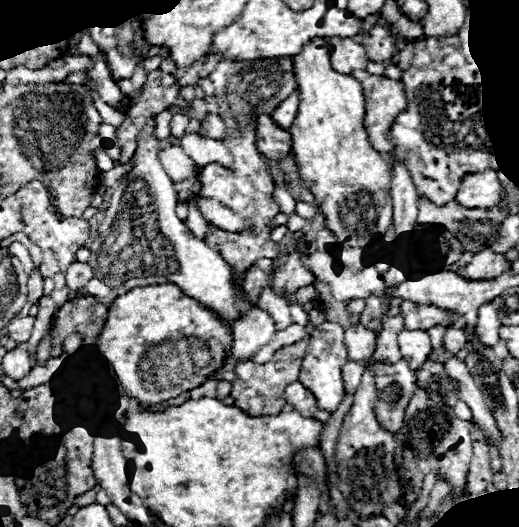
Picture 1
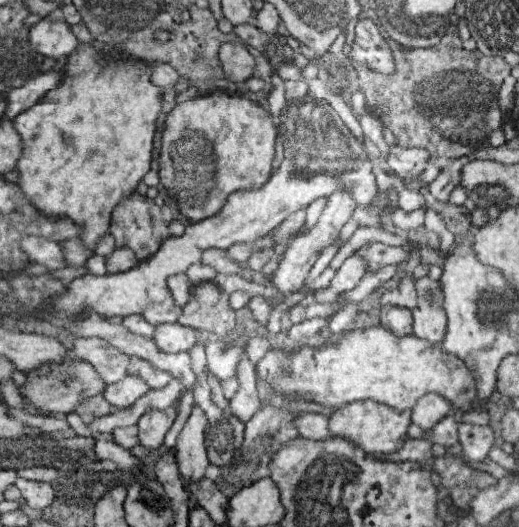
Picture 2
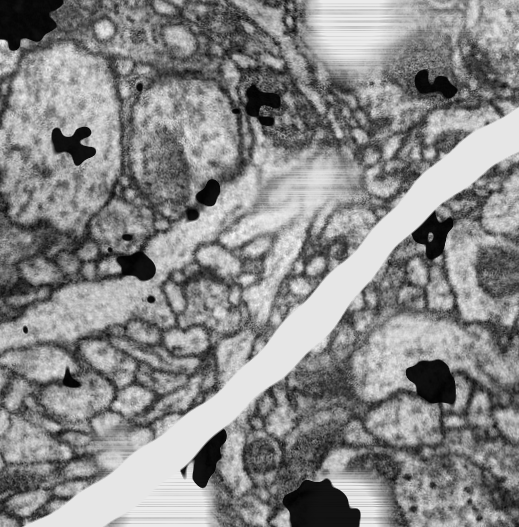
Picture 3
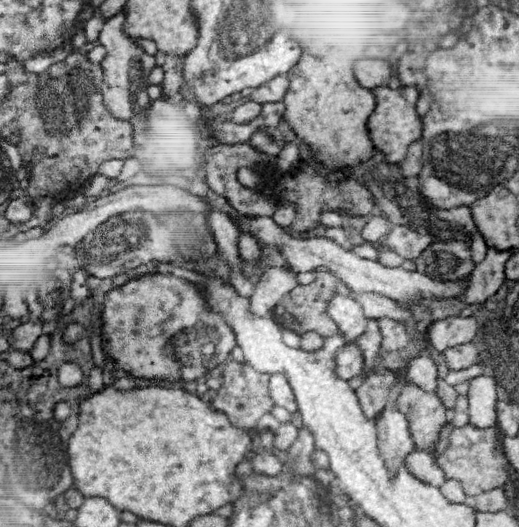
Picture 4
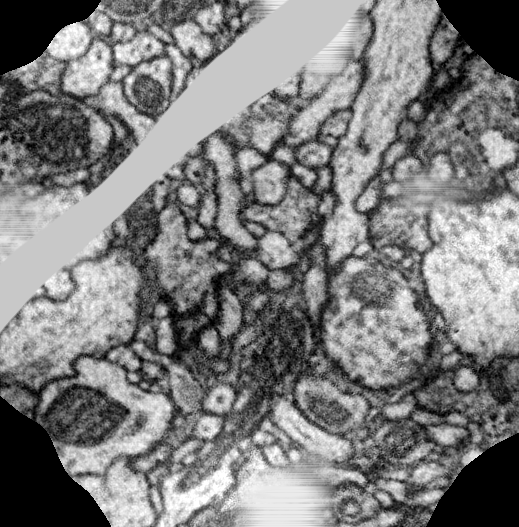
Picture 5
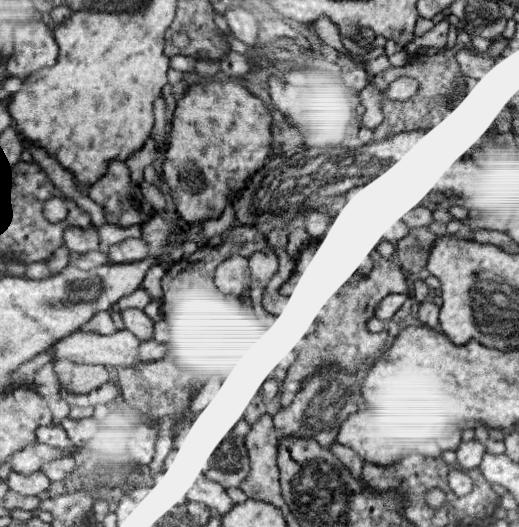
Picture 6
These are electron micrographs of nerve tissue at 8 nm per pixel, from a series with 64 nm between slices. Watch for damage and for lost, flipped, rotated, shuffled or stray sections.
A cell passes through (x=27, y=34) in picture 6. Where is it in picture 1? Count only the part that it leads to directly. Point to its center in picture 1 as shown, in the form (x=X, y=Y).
(x=93, y=521)

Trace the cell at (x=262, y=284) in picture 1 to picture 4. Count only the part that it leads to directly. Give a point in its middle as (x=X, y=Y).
(x=249, y=249)

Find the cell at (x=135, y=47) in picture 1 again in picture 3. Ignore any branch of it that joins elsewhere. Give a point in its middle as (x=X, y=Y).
(x=456, y=130)

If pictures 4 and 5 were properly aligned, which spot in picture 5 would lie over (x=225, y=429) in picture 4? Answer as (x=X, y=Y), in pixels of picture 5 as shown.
(x=432, y=219)

